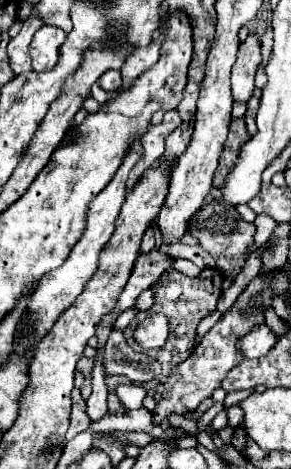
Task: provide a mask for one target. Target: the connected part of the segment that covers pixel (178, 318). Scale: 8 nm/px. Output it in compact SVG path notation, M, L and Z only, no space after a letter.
M204 268L196 278L190 278L190 276L186 276L186 274L180 274L180 272L172 270L170 276L168 276L162 284L154 284L152 290L154 290L154 308L150 308L150 310L146 310L146 312L140 312L140 314L132 320L132 324L124 330L128 344L138 352L138 342L134 342L134 338L132 338L136 326L138 326L146 316L152 316L152 314L156 314L156 312L164 312L164 314L168 316L168 324L170 324L168 346L164 346L162 350L158 350L158 352L154 354L154 356L162 362L162 378L144 384L146 390L155 389L158 382L163 383L164 380L170 376L170 372L172 372L180 362L184 362L184 360L192 354L198 324L200 324L200 320L202 320L204 316L208 316L210 312L216 310L216 302L218 302L220 294L222 294L222 274L220 274L216 268Z

